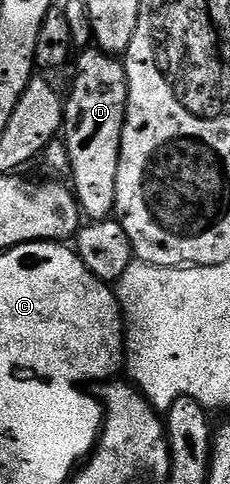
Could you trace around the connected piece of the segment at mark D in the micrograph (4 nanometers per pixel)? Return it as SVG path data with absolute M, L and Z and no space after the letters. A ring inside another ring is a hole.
M93 46L82 51L73 76L73 89L65 100L63 143L69 155L71 187L86 221L108 220L115 212L115 178L119 174L121 135L129 83L124 63L116 55Z

